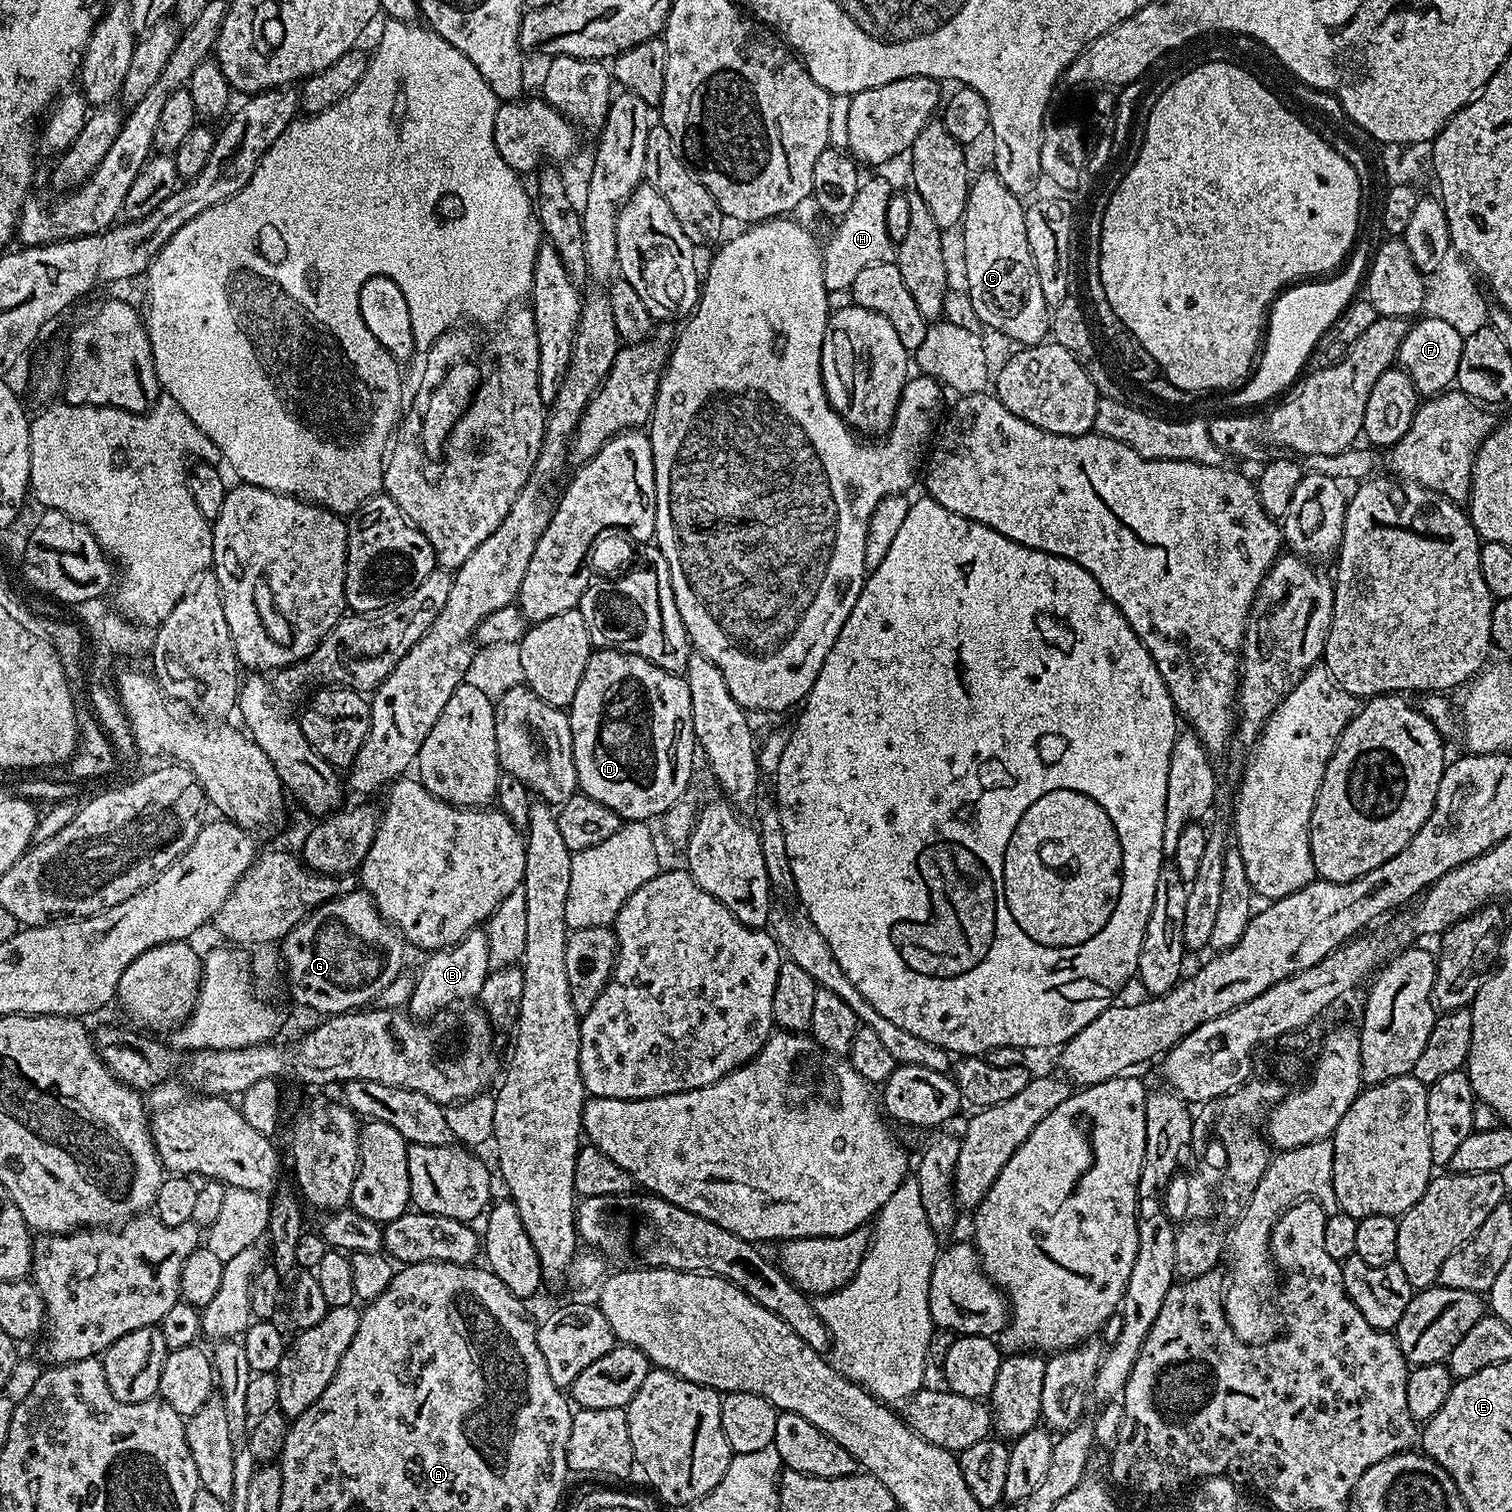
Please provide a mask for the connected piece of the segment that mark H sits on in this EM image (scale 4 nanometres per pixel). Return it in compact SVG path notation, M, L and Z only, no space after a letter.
M868 177L861 183L853 205L839 219L838 228L833 232L827 244L823 245L823 285L828 292L843 292L851 289L856 275L867 266L893 263L896 244L888 230L888 208L892 196L892 186L884 178Z

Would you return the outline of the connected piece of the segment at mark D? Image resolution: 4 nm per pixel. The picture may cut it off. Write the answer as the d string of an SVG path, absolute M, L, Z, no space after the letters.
M596 650L588 659L586 670L582 674L582 682L578 682L578 694L574 694L572 707L567 709L570 730L572 731L572 761L576 767L576 783L583 795L594 798L602 806L610 806L621 821L651 821L651 816L663 817L679 802L685 799L688 783L692 780L692 759L698 756L698 741L692 733L692 707L690 706L690 690L687 679L675 672L667 672L654 666L646 658L635 656L629 652L615 650Z

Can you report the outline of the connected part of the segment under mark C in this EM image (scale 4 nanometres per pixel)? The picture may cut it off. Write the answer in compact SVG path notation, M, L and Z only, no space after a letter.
M988 170L968 185L968 205L964 211L964 280L968 283L966 293L974 306L974 312L985 329L1000 331L1013 345L1039 344L1050 332L1050 305L1042 298L1042 286L1038 283L1038 270L1030 254L1026 238L1025 205L998 178L995 171Z

